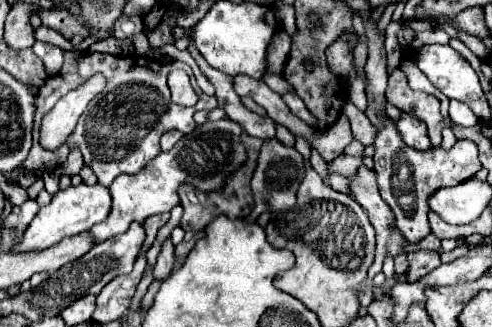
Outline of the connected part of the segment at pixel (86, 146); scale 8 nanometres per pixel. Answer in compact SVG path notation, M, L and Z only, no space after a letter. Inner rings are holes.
M67 52L58 74L49 77L41 86L41 102L39 100L35 102L32 148L27 160L23 162L23 168L31 170L31 172L45 172L45 170L57 168L67 160L67 156L73 148L79 148L85 164L89 168L93 168L99 182L103 186L109 186L119 174L141 172L141 168L145 168L145 164L149 164L157 156L157 152L161 152L159 138L163 132L175 128L175 130L189 134L195 130L193 114L197 110L211 110L217 106L217 98L203 94L201 88L195 84L193 70L185 62L177 62L177 60L159 62L159 60L151 60L147 56L133 58L133 56L113 56L113 54L99 52L88 53L78 63L77 58L77 52ZM175 68L183 68L191 78L191 84L199 96L199 102L193 108L183 108L183 106L171 104L167 74ZM97 72L105 74L107 86L105 86L103 94L99 94L93 102L89 102L89 108L79 118L79 132L71 134L69 140L59 150L55 150L55 152L43 150L39 144L41 118L55 106L55 102L61 96L65 96L67 92L77 88Z

